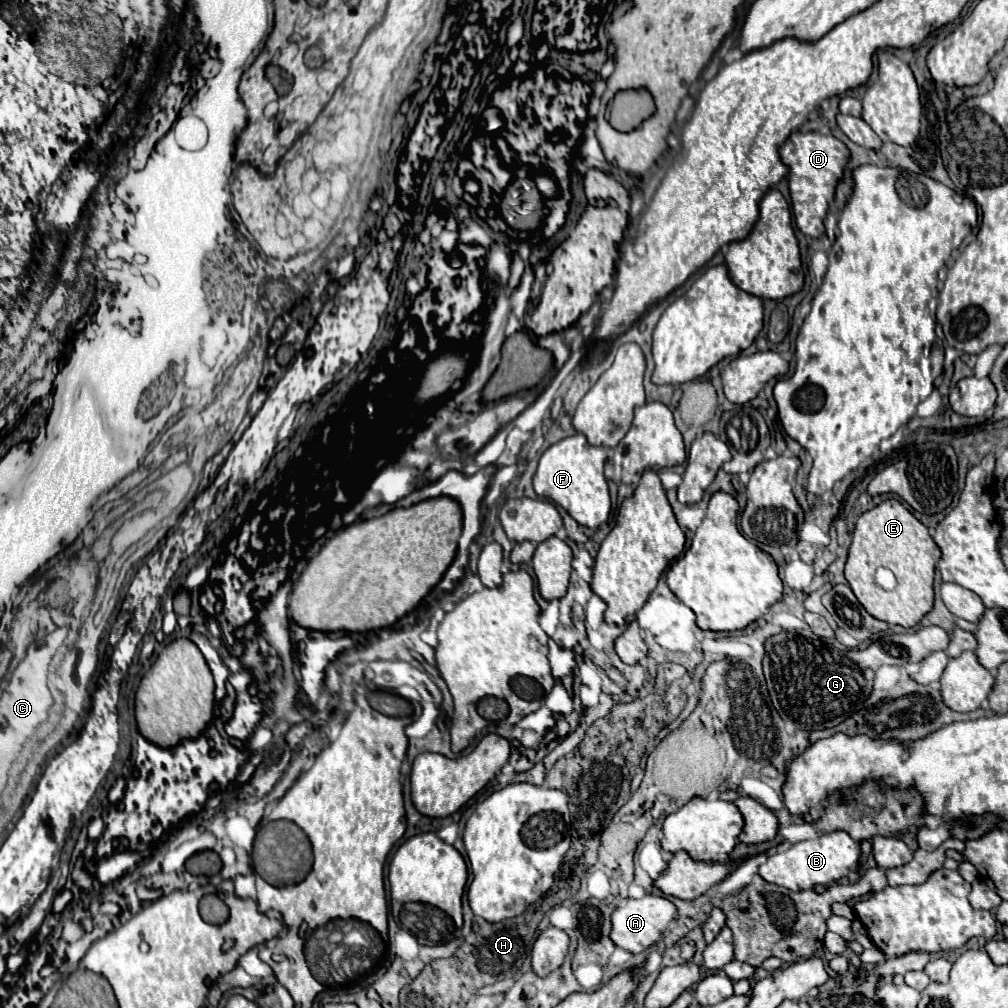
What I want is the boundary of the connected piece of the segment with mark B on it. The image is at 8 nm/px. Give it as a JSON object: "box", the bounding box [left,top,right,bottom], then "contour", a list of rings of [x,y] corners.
{"box":[760,830,860,890],"contour":[[[836,830],[830,834],[822,834],[814,840],[804,840],[798,844],[792,844],[786,852],[768,856],[766,862],[760,866],[760,876],[766,882],[786,886],[790,890],[804,890],[804,888],[814,888],[816,884],[832,884],[838,882],[840,878],[848,876],[858,868],[860,860],[860,844],[854,842],[846,832]]]}

